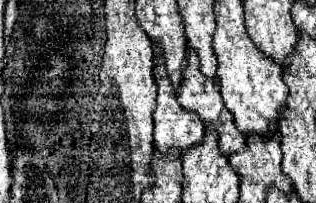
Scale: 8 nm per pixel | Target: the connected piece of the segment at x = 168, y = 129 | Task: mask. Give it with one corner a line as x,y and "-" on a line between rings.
154,56
154,80
158,86
156,110
154,110
154,144
166,154
170,148
184,152
204,138
204,124
192,112
184,112
176,100
176,90
168,84
164,72
164,60

